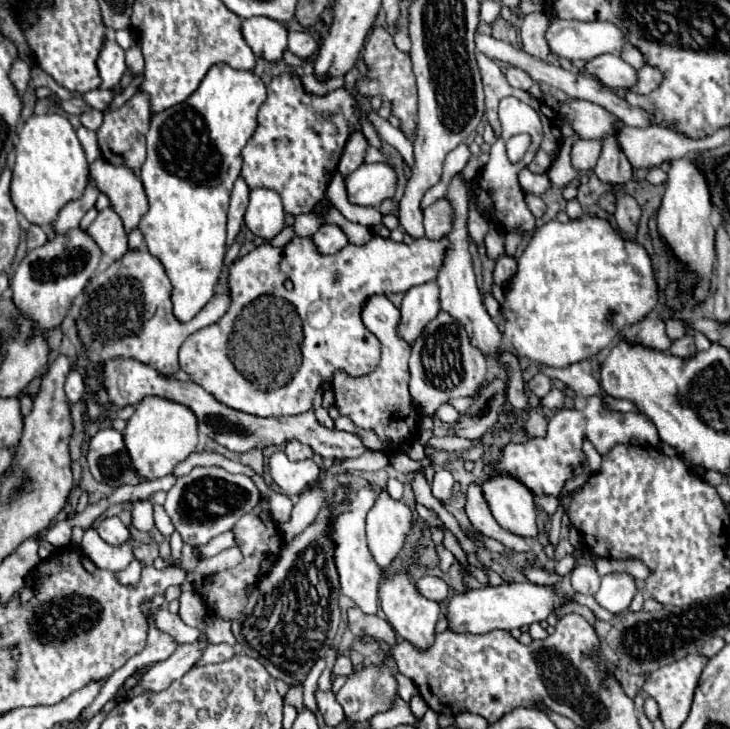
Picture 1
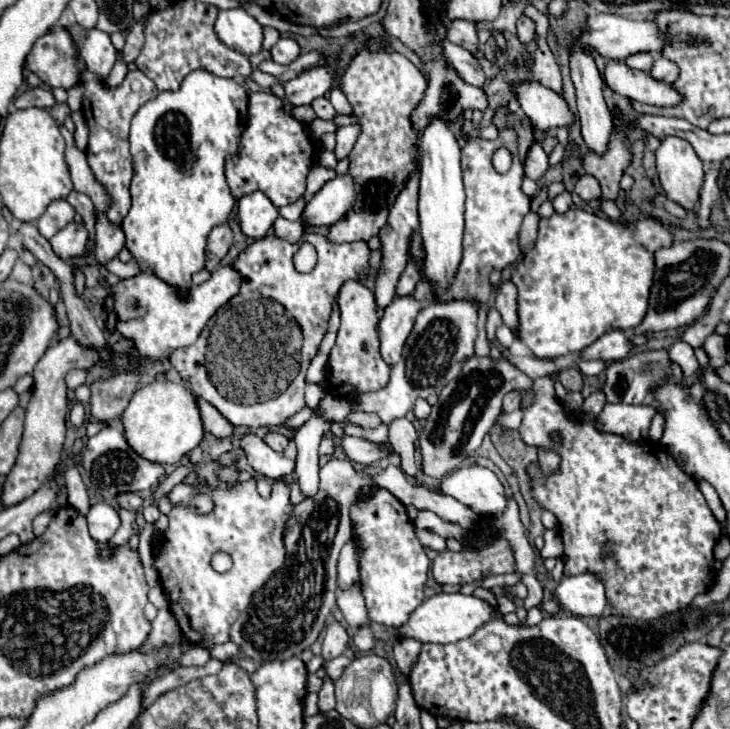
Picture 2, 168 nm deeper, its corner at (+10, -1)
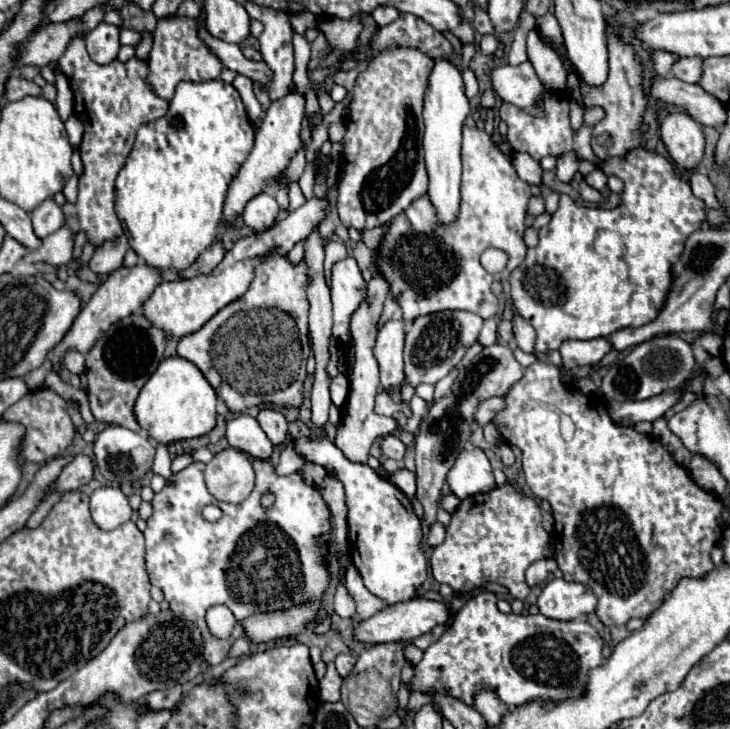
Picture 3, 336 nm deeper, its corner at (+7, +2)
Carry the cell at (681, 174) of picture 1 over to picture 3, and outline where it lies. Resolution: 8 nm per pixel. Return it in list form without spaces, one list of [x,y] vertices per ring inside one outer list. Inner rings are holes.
[[[669,113],[661,123],[661,139],[667,145],[669,157],[679,165],[681,171],[691,171],[703,157],[705,135],[703,125],[697,123],[689,113]]]

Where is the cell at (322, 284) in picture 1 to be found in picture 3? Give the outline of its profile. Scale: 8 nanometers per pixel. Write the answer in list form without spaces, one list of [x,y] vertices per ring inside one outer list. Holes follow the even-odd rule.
[[[271,255],[255,271],[255,277],[243,297],[223,307],[215,317],[211,317],[199,331],[179,339],[177,355],[195,363],[205,379],[213,385],[219,399],[227,403],[233,413],[241,413],[247,407],[261,403],[275,403],[283,407],[301,407],[303,403],[303,381],[305,381],[305,363],[309,357],[307,345],[307,265],[301,261],[293,267],[287,257]]]

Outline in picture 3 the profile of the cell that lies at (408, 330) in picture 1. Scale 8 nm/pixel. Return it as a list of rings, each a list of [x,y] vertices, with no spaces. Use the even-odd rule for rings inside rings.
[[[391,319],[383,329],[377,333],[377,341],[373,347],[373,355],[379,363],[381,371],[381,387],[385,391],[395,389],[403,379],[403,319]]]

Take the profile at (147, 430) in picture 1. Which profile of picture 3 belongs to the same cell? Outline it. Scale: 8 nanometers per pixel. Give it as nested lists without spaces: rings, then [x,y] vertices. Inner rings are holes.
[[[167,357],[159,369],[151,375],[139,393],[135,403],[135,415],[143,429],[149,431],[159,443],[171,443],[179,439],[193,439],[207,435],[215,427],[217,393],[203,377],[199,367],[183,357]]]

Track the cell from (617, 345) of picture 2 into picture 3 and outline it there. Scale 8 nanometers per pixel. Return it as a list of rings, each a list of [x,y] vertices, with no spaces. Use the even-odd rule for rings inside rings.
[[[605,337],[599,339],[589,339],[589,341],[575,341],[569,339],[559,347],[559,353],[563,357],[563,365],[567,369],[573,367],[581,367],[581,365],[595,365],[597,361],[601,361],[601,357],[605,353],[611,351],[611,343]]]

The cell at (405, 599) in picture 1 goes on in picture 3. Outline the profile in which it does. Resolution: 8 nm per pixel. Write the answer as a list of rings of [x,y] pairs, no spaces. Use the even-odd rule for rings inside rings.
[[[301,437],[295,451],[307,461],[331,471],[345,487],[349,507],[349,539],[347,549],[353,565],[363,577],[365,587],[387,605],[409,601],[417,595],[417,587],[427,577],[427,561],[421,549],[421,525],[411,501],[387,479],[377,475],[369,465],[349,461],[329,437]]]

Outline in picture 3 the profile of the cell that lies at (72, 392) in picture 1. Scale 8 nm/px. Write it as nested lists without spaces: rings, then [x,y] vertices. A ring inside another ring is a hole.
[[[67,349],[65,355],[63,355],[63,365],[75,375],[83,373],[83,361],[85,361],[85,357],[75,349]]]

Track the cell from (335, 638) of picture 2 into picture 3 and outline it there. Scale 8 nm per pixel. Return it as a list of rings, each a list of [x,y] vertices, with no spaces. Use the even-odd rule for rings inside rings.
[[[329,663],[325,677],[319,681],[321,699],[323,699],[323,701],[339,701],[339,695],[341,695],[341,681],[343,681],[343,679],[339,677],[335,665]]]

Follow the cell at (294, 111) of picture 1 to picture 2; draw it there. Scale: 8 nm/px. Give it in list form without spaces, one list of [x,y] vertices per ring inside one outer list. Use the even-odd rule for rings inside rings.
[[[264,90],[250,92],[248,126],[242,132],[238,152],[226,158],[228,186],[234,198],[240,198],[254,190],[262,190],[278,208],[294,204],[306,190],[306,176],[314,166],[318,152],[320,142],[310,136],[308,124],[288,114],[278,96]]]

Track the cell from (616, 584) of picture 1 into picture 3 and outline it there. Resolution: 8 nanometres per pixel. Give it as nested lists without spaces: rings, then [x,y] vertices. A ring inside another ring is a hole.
[[[553,579],[543,587],[537,607],[539,613],[549,619],[571,621],[577,619],[579,613],[591,613],[595,609],[595,595],[585,585]]]

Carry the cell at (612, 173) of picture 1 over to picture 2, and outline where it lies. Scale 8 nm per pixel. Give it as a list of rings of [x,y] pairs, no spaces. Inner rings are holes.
[[[576,50],[574,54],[570,54],[570,72],[572,72],[572,80],[576,86],[576,100],[578,100],[578,116],[580,116],[580,124],[582,124],[582,138],[586,142],[586,146],[598,154],[604,156],[608,152],[610,146],[610,136],[614,130],[614,122],[612,122],[612,114],[604,102],[602,96],[602,86],[604,80],[594,64],[594,58],[584,52],[584,50]]]

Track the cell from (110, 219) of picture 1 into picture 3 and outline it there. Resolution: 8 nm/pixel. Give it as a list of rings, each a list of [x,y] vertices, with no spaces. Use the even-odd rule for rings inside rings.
[[[61,227],[53,235],[41,239],[41,245],[33,251],[29,251],[23,259],[27,263],[47,263],[47,265],[67,265],[71,263],[71,251],[73,251],[73,239],[75,235],[67,229]]]

